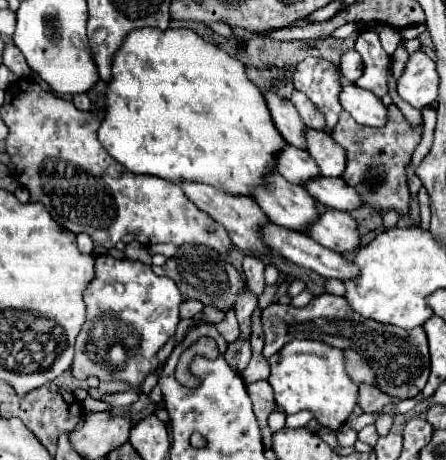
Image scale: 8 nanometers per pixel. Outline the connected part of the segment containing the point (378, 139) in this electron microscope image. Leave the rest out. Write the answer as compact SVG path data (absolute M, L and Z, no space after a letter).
M396 105L388 107L388 123L380 129L370 129L366 125L356 123L346 111L342 111L338 125L332 133L334 141L346 149L348 165L344 171L346 183L350 183L364 199L366 207L374 207L378 211L396 209L400 215L408 213L408 199L410 191L406 185L406 163L422 139L422 129L412 129L400 109Z

